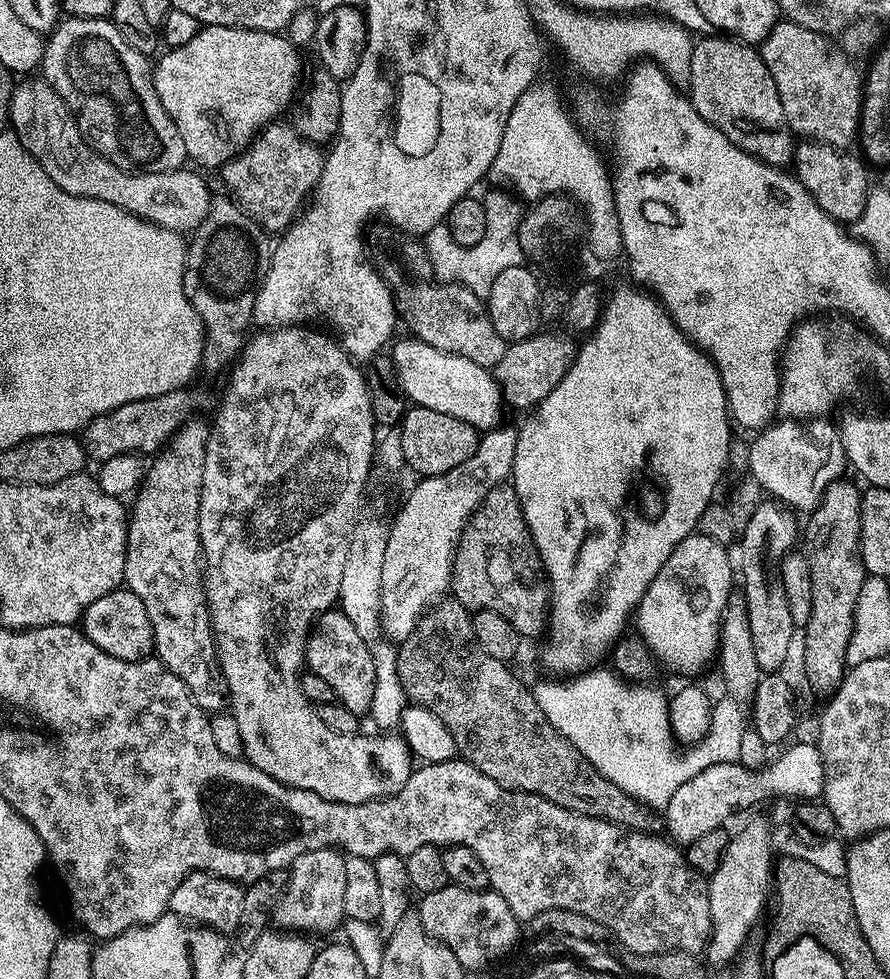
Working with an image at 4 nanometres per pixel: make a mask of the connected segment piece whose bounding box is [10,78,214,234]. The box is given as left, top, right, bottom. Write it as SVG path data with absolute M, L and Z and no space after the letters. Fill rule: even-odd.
M32 78L21 79L24 81L21 84L19 81L13 89L10 128L16 133L18 139L24 141L24 149L38 161L42 170L46 170L46 174L50 174L50 178L54 178L54 182L58 186L62 186L62 190L82 198L98 198L102 202L110 202L114 206L134 214L139 220L148 220L150 223L158 225L159 228L165 228L171 232L195 233L203 220L208 217L208 210L212 207L214 199L213 193L208 193L208 184L199 176L199 174L201 175L199 171L185 166L175 168L172 172L127 172L114 166L114 162L110 162L88 145L87 140L78 130L72 111L66 106L66 102L62 102L60 95L48 85L47 80L43 78L28 79Z

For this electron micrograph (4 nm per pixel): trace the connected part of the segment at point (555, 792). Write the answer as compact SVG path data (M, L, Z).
M445 598L435 606L428 609L426 615L416 625L416 629L410 634L410 638L406 638L400 645L397 651L397 668L398 678L401 679L401 684L405 688L407 699L412 704L421 704L426 710L430 710L434 714L438 714L438 718L442 718L454 737L456 751L461 759L467 761L468 764L474 765L488 778L493 778L503 788L509 788L512 792L533 792L542 798L546 798L550 802L554 802L558 806L562 806L566 810L574 810L578 814L586 814L594 818L602 818L611 824L618 824L621 828L627 828L634 832L651 832L659 833L662 828L662 820L653 809L646 807L644 804L639 804L637 800L630 794L626 794L622 790L622 786L614 786L614 782L610 782L610 778L606 778L600 773L579 750L571 744L559 730L548 721L546 714L542 714L542 706L538 706L538 702L534 698L532 688L529 685L524 685L514 673L511 672L509 665L505 661L498 658L490 658L490 654L486 654L486 650L482 650L482 646L478 646L478 642L474 638L474 626L472 625L472 616L469 609L455 598Z

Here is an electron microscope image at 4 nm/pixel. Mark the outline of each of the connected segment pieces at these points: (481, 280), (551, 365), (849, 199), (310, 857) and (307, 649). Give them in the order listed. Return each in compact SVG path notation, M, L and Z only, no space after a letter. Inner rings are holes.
M503 191L483 193L486 234L482 234L482 242L478 242L473 248L448 246L444 256L433 258L432 268L436 271L437 281L461 284L474 295L484 298L487 297L494 278L498 278L502 270L510 270L510 266L521 266L525 263L524 251L520 249L520 223L526 208L511 191Z
M528 336L525 340L509 343L506 354L502 354L502 362L494 369L496 383L500 386L502 400L512 408L535 409L562 382L566 370L570 370L572 361L576 359L577 341L563 340L560 336Z
M800 142L795 145L792 153L792 164L796 179L806 186L806 190L822 206L827 216L841 222L855 222L863 214L866 207L867 194L870 189L868 182L869 169L863 159L855 160L847 156L847 151L831 148L819 142Z
M319 848L302 854L287 869L288 885L282 888L272 924L277 929L297 934L332 932L343 925L346 917L346 856L339 848Z
M329 610L321 614L308 634L304 645L304 658L307 671L318 674L334 689L337 701L344 705L350 714L364 718L369 715L375 694L375 660L371 650L362 638L354 633L354 623L341 610ZM328 632L347 632L337 640L328 640Z

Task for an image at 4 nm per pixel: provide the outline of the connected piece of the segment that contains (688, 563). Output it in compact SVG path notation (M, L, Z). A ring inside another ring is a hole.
M699 534L687 536L662 562L662 570L654 574L654 582L646 590L640 603L634 609L634 624L639 639L644 641L653 657L661 665L664 664L672 672L681 672L684 678L692 678L695 672L700 672L708 663L715 661L720 646L720 619L728 601L728 595L733 592L734 560L728 557L729 549L723 544L714 542L714 538L706 538Z

